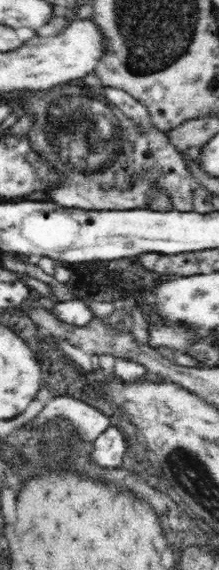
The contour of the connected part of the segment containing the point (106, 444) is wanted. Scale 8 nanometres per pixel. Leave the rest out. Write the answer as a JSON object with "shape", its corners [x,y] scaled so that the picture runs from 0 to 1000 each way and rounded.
{"shape":[[[498,747],[479,756],[466,756],[443,770],[425,772],[425,777],[402,781],[416,788],[416,809],[461,816],[461,819],[498,821],[498,830],[507,823],[534,823],[580,807],[580,798],[589,796],[584,777],[575,768],[553,761],[553,756],[534,747]]]}

